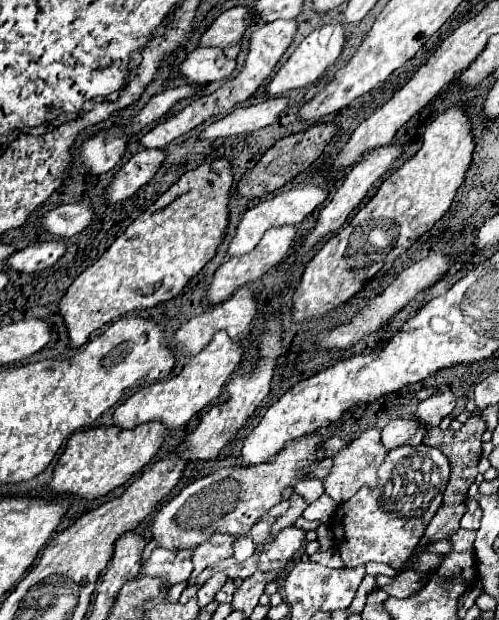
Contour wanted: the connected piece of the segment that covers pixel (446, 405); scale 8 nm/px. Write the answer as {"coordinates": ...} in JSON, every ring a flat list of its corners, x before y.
{"coordinates":[[441,388,437,394,425,398,423,402,419,402,415,418,419,418,429,428,433,428,441,422,441,418,445,418,453,412,455,400,457,400,457,396,449,388]]}

